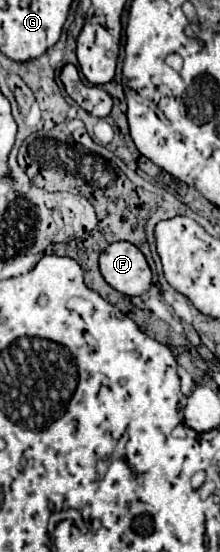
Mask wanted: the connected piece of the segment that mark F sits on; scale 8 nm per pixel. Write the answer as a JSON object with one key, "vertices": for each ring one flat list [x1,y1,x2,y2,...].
{"vertices":[[114,242,100,256,104,280,126,296,140,296,152,284,152,270,132,242]]}

